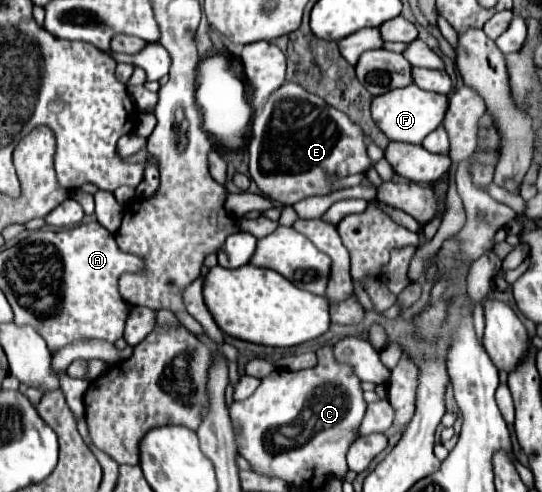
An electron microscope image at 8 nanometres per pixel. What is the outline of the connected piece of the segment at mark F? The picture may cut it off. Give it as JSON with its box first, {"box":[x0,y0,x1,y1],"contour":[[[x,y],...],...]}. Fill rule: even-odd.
{"box":[371,85,447,145],"contour":[[[409,85],[401,91],[389,91],[389,95],[375,97],[371,103],[371,115],[377,127],[391,141],[401,141],[411,145],[421,145],[423,139],[443,123],[445,113],[447,113],[447,97],[439,93],[427,93],[417,85]]]}

